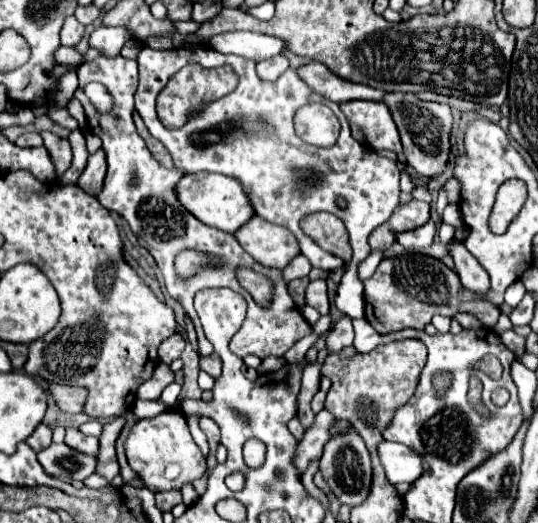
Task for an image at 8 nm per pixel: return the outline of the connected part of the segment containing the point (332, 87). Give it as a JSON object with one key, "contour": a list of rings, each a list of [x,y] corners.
{"contour":[[[310,61],[302,67],[296,69],[298,77],[302,77],[302,81],[306,81],[306,85],[320,93],[324,99],[330,99],[334,103],[344,103],[350,99],[372,99],[372,101],[380,101],[382,99],[382,91],[372,89],[368,85],[360,85],[360,83],[352,83],[352,81],[344,81],[336,75],[332,75],[322,63],[318,61]]]}

